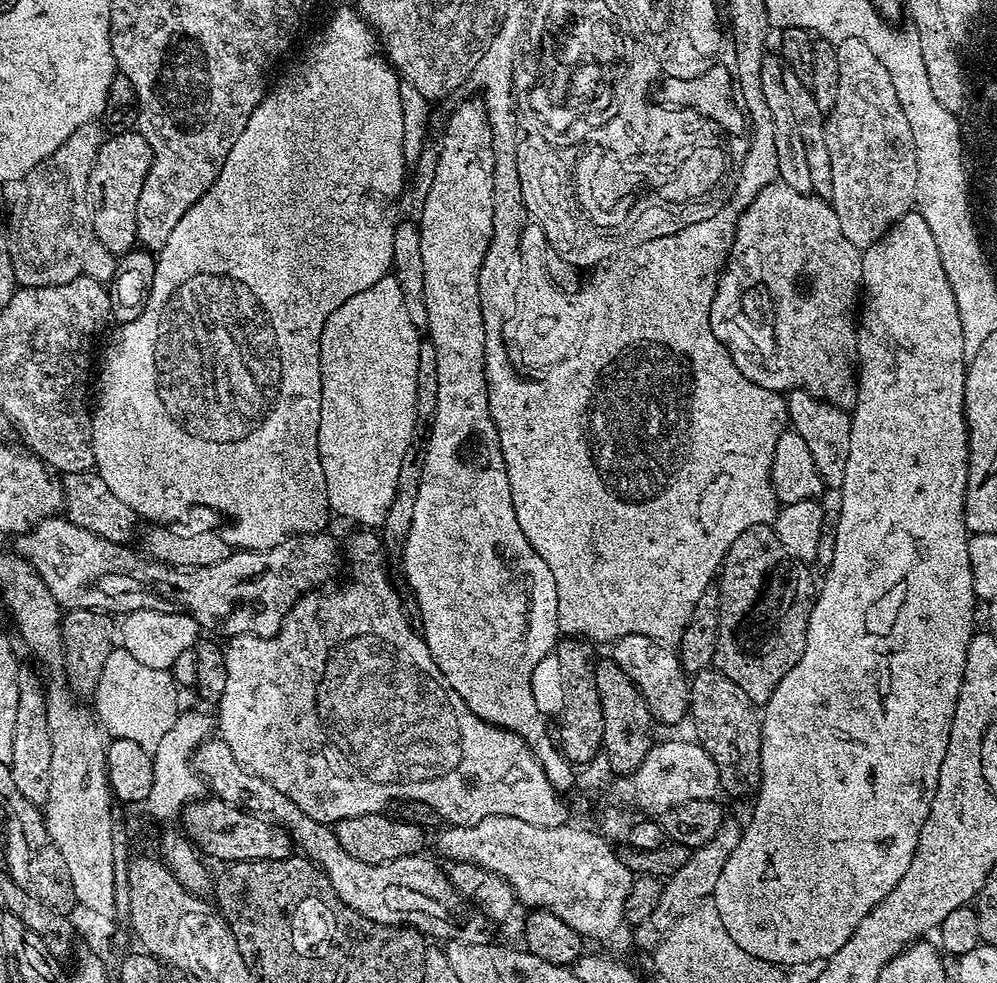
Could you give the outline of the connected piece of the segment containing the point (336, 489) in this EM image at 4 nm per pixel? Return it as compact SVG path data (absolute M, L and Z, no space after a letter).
M391 274L383 276L378 282L374 282L374 286L362 290L362 294L354 294L354 298L342 302L342 306L338 306L332 311L326 326L322 330L320 359L324 362L336 360L332 364L336 373L333 374L332 380L330 376L330 379L322 386L320 421L318 422L318 454L322 462L322 474L326 474L326 486L330 486L330 490L326 490L328 507L333 513L342 510L342 518L346 514L350 514L350 522L353 525L363 526L368 530L376 530L383 525L386 510L390 510L390 502L394 502L394 494L398 486L398 470L402 470L402 454L406 454L416 429L414 394L417 389L418 350L421 339L421 333L414 326L414 322L410 322L410 318L406 314L406 302L402 299L402 289L399 288L396 277Z

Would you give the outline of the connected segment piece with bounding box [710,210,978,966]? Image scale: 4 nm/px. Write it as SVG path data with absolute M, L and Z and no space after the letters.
M919 210L906 213L884 233L877 244L863 249L862 278L862 307L856 325L856 406L850 412L852 425L850 458L846 458L846 478L838 489L840 521L834 524L834 562L823 573L824 585L819 585L812 602L810 622L806 626L806 650L797 664L788 671L786 678L778 682L768 703L763 705L760 722L760 786L754 796L756 805L752 808L752 817L743 825L741 841L726 861L726 867L718 877L718 886L710 897L711 903L718 910L718 918L722 918L722 926L726 926L726 934L730 934L730 938L734 938L734 942L738 942L746 954L754 954L754 958L777 966L812 964L815 960L828 961L835 952L842 950L842 946L846 946L858 922L862 922L872 907L882 902L882 898L886 898L894 886L898 886L902 874L910 870L922 826L930 814L930 806L938 790L938 774L942 758L946 758L946 746L950 742L950 722L954 718L954 706L962 686L966 650L974 635L972 623L976 620L978 605L968 549L970 533L964 521L970 449L968 423L964 413L968 366L962 338L962 314L958 314L958 302L954 298L946 269L942 266L938 242L934 240L934 234L930 232L926 218L922 218Z

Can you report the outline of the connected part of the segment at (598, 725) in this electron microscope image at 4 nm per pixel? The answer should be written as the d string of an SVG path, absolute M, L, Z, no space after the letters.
M560 638L556 641L554 661L560 667L560 684L564 687L564 713L560 716L558 747L569 764L581 766L601 755L604 747L602 698L598 698L596 661L598 653L591 643L580 638Z

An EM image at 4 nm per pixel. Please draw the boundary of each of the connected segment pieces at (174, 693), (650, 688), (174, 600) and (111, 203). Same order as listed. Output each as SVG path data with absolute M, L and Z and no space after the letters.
M122 650L108 656L92 702L96 704L97 721L111 739L127 738L153 753L179 716L178 694L179 687L169 669L144 666Z
M626 634L620 640L615 641L611 648L610 659L618 666L622 666L622 670L626 670L626 674L630 677L630 682L634 682L638 686L638 690L650 710L653 721L657 725L676 724L683 716L685 719L689 715L690 680L685 673L684 667L680 664L679 655L669 645L661 644L660 641L654 638L646 638L642 634Z
M49 518L41 524L32 525L27 532L19 533L15 537L14 551L34 566L42 582L46 582L50 594L54 594L57 602L68 610L87 608L107 614L127 614L164 609L194 618L201 629L220 624L228 638L245 634L276 636L286 614L300 601L301 596L327 585L327 580L335 574L340 564L340 552L342 556L342 544L328 535L327 531L322 531L291 536L270 550L232 550L226 558L222 558L222 562L214 562L214 566L172 568L159 560L145 558L139 551L136 553L127 543L107 541L90 530L72 524L67 518Z
M135 130L109 135L101 144L90 170L88 202L92 206L92 235L95 243L106 246L117 258L137 247L136 215L138 194L142 194L142 182L152 165L152 151Z

